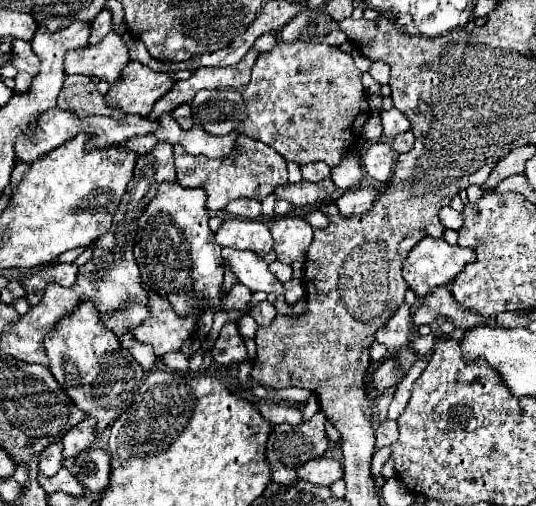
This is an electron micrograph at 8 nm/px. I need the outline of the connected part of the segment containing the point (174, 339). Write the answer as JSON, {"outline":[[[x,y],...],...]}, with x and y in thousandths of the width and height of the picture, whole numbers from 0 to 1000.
{"outline":[[[285,577],[278,581],[278,605],[282,625],[259,644],[259,652],[252,652],[252,668],[271,680],[282,680],[293,704],[330,696],[341,672],[356,668],[375,613],[368,613],[356,628],[341,628],[326,621],[326,613],[308,589]]]}

